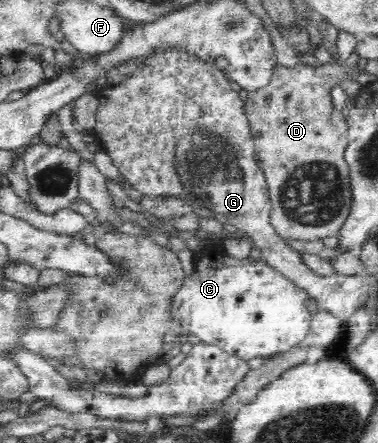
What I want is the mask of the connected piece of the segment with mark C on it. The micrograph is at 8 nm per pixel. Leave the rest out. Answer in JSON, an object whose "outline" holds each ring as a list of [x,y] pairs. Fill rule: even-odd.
{"outline":[[[223,243],[202,247],[200,257],[195,257],[194,269],[184,277],[184,283],[169,303],[168,314],[172,325],[180,325],[188,335],[198,336],[206,345],[217,345],[230,355],[243,360],[254,357],[270,358],[283,354],[296,347],[308,336],[313,316],[308,309],[311,298],[294,282],[285,277],[280,271],[271,267],[263,258],[260,261],[237,259],[229,256],[223,248]]]}

